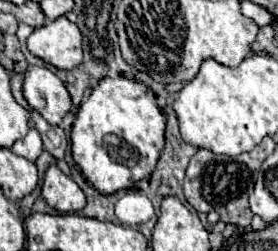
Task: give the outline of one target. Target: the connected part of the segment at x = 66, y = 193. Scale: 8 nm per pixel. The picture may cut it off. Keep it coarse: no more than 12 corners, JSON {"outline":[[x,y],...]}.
{"outline":[[46,170],[42,196],[62,214],[86,206],[84,192],[60,172]]}

